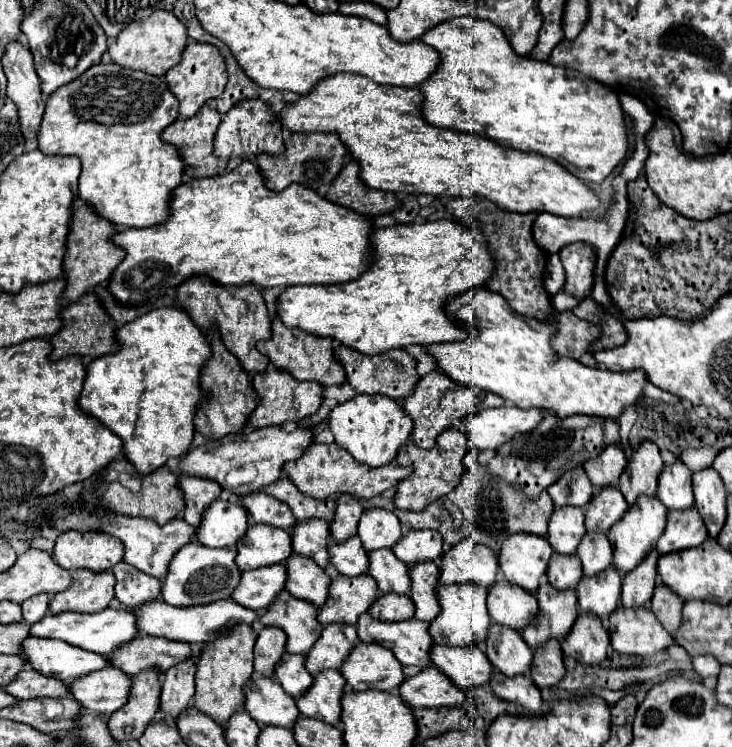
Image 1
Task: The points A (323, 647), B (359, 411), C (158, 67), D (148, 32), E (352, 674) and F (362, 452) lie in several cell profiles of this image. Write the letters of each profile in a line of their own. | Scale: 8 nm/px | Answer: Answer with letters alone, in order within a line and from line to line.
A
B F
C D
E

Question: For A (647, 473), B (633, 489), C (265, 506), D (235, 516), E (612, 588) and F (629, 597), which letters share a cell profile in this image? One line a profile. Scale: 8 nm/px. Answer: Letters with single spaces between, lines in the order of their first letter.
A B
C
D
E
F

